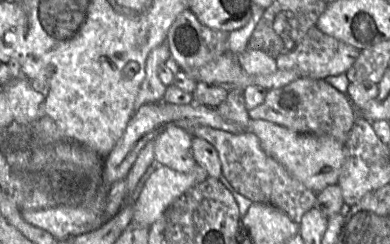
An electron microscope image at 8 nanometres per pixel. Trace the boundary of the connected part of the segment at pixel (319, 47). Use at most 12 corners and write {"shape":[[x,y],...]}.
{"shape":[[312,27],[279,70],[300,78],[325,79],[346,73],[355,47]]}

